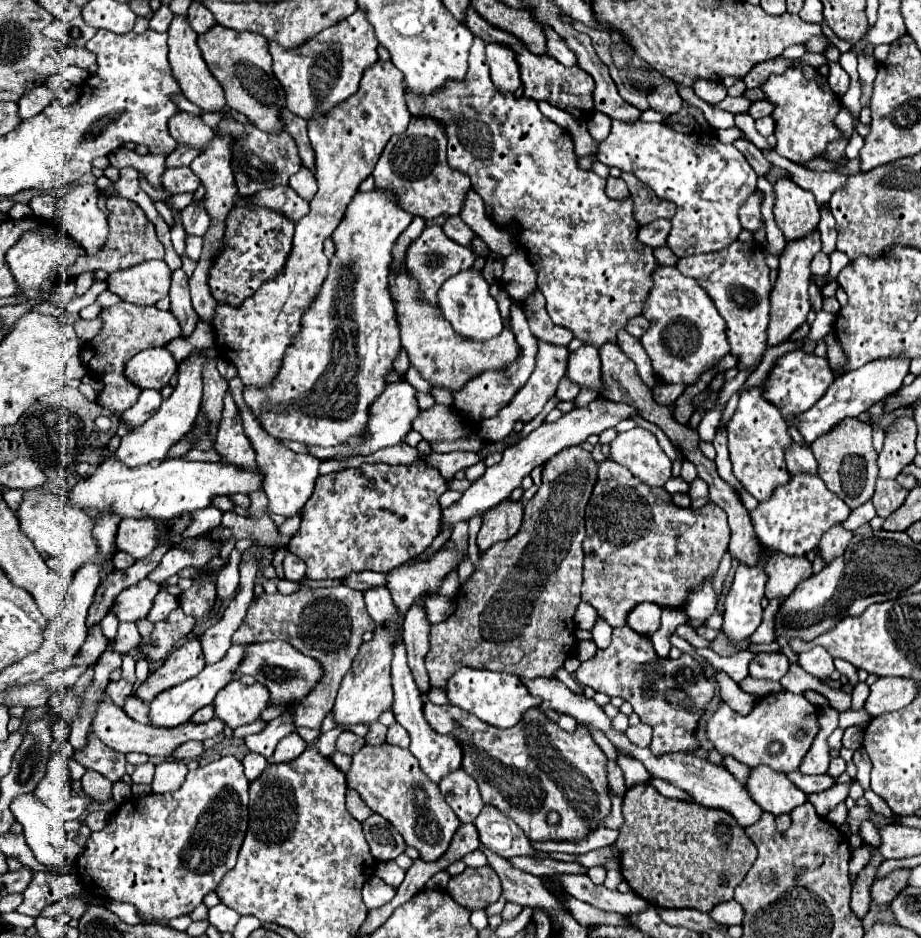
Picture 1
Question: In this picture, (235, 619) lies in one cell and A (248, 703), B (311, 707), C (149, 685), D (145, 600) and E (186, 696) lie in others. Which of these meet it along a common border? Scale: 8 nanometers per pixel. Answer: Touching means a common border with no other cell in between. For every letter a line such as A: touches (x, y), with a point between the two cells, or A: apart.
A: apart
B: touches (242, 622)
C: touches (202, 649)
D: apart
E: touches (222, 658)

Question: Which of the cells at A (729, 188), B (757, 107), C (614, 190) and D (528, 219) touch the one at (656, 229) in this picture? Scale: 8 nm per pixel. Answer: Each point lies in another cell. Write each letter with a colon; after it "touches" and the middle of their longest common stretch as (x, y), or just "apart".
A: touches (669, 231)
B: apart
C: apart
D: touches (641, 241)

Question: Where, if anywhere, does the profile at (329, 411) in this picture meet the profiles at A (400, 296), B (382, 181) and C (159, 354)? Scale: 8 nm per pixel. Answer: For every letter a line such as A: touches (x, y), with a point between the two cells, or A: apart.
A: touches (395, 312)
B: touches (398, 199)
C: apart

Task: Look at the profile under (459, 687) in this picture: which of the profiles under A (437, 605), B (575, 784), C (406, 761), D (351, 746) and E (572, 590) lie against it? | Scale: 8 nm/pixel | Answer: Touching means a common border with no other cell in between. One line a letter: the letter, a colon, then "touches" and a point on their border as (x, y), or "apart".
A: apart
B: touches (488, 722)
C: apart
D: apart
E: touches (481, 668)

